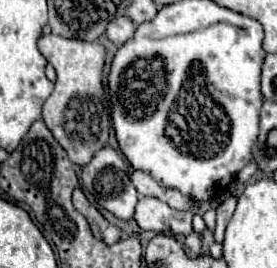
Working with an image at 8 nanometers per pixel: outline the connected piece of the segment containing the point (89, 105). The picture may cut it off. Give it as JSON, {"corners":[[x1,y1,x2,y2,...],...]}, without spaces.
{"corners":[[49,34,39,38,39,52,49,64,53,64,57,72,55,90,43,104,43,122,69,154,69,160,73,160,73,164,85,166,93,152,107,144,111,130,111,108,101,80,105,48,99,42,83,42]]}

